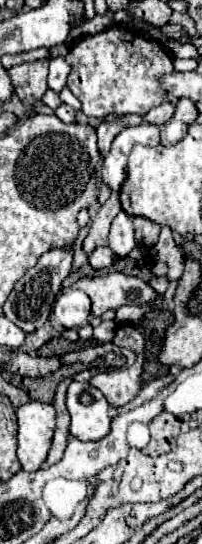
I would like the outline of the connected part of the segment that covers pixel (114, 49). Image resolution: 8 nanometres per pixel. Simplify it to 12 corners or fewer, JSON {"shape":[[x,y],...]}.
{"shape":[[113,25],[65,57],[87,117],[165,101],[165,49]]}

